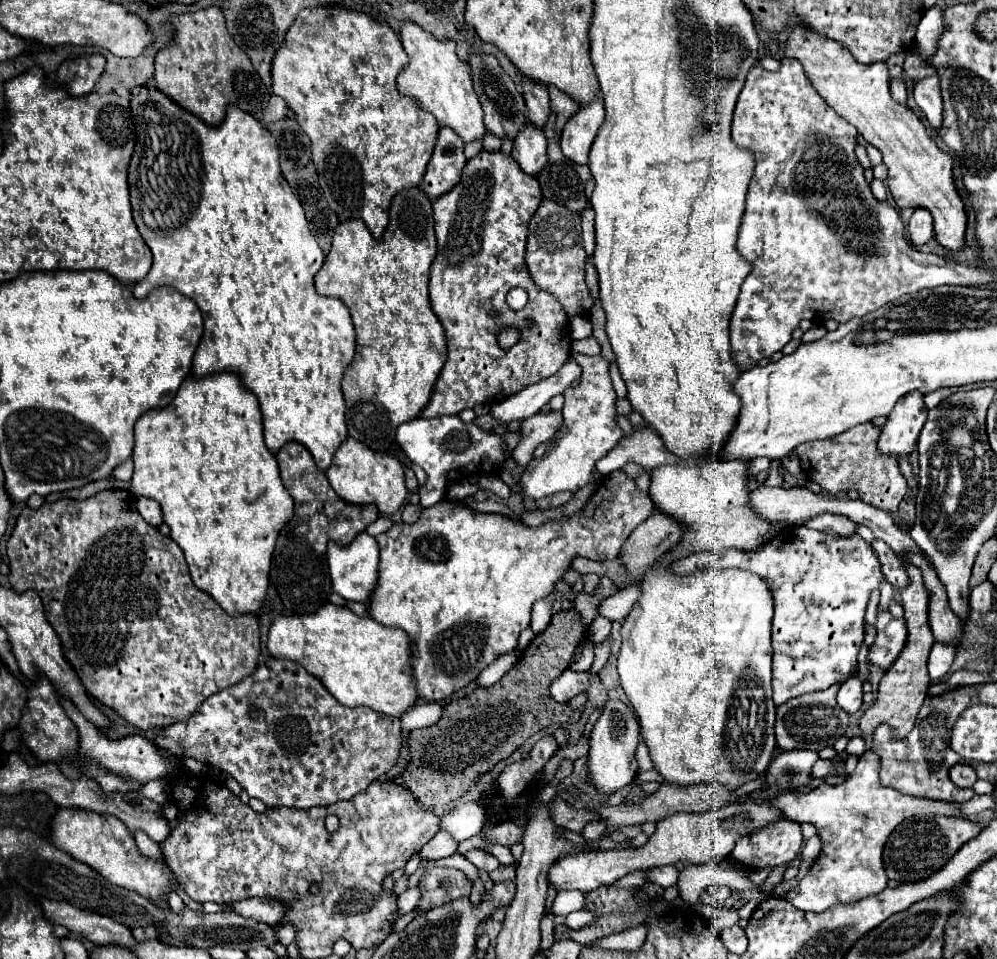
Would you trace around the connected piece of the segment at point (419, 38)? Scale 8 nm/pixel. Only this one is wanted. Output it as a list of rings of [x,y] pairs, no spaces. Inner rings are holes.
[[[405,21],[401,25],[401,43],[409,55],[409,65],[397,77],[397,91],[405,97],[413,97],[417,107],[433,113],[441,127],[453,129],[463,143],[483,141],[483,111],[473,91],[471,69],[467,63],[461,63],[455,55],[453,41],[437,41],[433,35],[423,31],[417,23]]]

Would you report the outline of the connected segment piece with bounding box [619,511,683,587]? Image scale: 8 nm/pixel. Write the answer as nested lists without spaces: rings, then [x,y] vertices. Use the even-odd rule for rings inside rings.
[[[653,511],[653,515],[643,521],[623,543],[621,547],[621,563],[627,571],[627,581],[623,587],[629,587],[637,581],[637,577],[657,561],[663,551],[669,551],[681,539],[681,525],[665,513]]]

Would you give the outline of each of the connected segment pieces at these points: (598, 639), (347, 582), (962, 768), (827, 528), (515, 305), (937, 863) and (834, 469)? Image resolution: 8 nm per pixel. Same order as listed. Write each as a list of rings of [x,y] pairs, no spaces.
[[[597,617],[597,619],[591,623],[587,637],[589,637],[595,645],[599,645],[599,643],[603,643],[603,641],[609,637],[609,631],[611,631],[611,621],[605,619],[605,617]]]
[[[361,533],[347,547],[329,543],[327,563],[329,563],[329,573],[331,573],[335,593],[345,597],[347,601],[367,603],[371,599],[377,585],[377,573],[379,573],[379,547],[375,537],[371,537],[369,533]]]
[[[957,763],[949,769],[949,779],[953,779],[953,783],[959,787],[973,787],[973,783],[977,781],[977,775],[971,765]]]
[[[819,515],[811,521],[803,523],[805,527],[811,527],[821,533],[831,533],[831,535],[853,535],[857,533],[857,525],[849,517],[839,517],[839,515]]]
[[[514,288],[507,294],[507,303],[513,310],[521,310],[527,304],[527,295],[522,295],[522,288]]]
[[[923,815],[903,821],[895,827],[889,835],[885,851],[883,851],[883,865],[889,879],[899,883],[915,883],[931,877],[941,867],[949,863],[949,859],[973,837],[981,831],[979,823],[973,823],[965,817],[947,817],[947,815]]]
[[[861,423],[861,427],[851,427],[851,431],[835,435],[833,439],[803,443],[795,449],[795,453],[801,457],[801,469],[807,473],[807,479],[819,483],[827,495],[845,497],[849,489],[855,489],[859,491],[861,501],[893,513],[895,521],[899,521],[897,507],[907,493],[907,481],[899,471],[899,463],[877,451],[879,431],[881,429],[871,423]]]

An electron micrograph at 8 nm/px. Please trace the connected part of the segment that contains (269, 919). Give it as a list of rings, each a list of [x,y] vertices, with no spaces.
[[[245,899],[245,901],[235,901],[231,903],[233,911],[243,915],[243,917],[253,917],[257,921],[275,925],[281,923],[287,911],[287,903],[273,901],[273,899]]]

